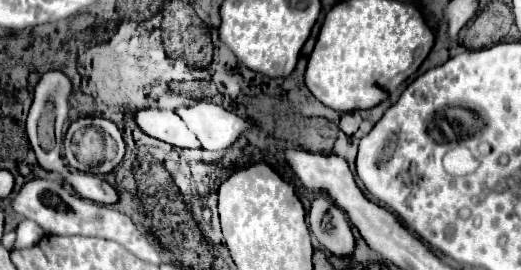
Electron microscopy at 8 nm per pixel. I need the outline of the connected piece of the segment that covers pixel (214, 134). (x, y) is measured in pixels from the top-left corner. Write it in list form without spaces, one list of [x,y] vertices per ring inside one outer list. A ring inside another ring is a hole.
[[[197,100],[191,106],[179,106],[175,112],[199,138],[199,144],[205,150],[225,150],[249,128],[237,114],[205,100]]]

